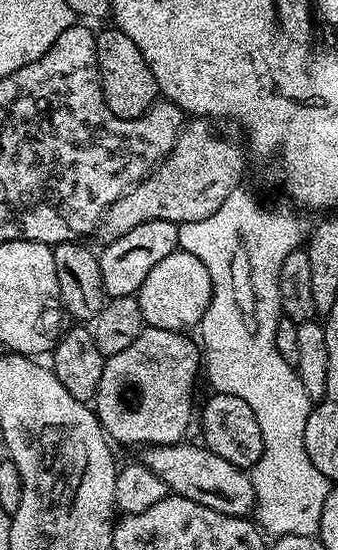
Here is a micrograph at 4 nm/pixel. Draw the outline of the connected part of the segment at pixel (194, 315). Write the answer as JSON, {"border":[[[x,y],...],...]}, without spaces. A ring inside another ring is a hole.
{"border":[[[177,250],[152,266],[148,276],[136,293],[143,321],[151,328],[180,332],[201,325],[202,316],[208,310],[214,296],[212,278],[208,266],[192,254]]]}

